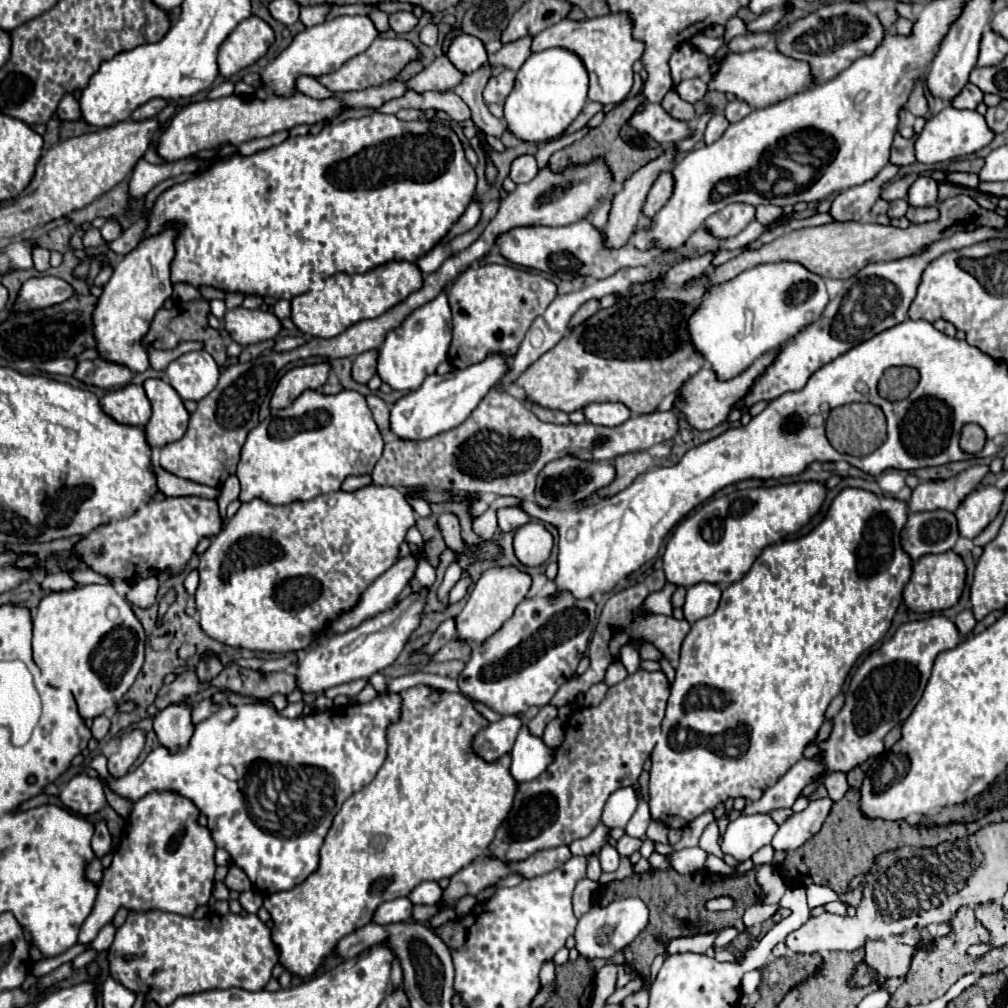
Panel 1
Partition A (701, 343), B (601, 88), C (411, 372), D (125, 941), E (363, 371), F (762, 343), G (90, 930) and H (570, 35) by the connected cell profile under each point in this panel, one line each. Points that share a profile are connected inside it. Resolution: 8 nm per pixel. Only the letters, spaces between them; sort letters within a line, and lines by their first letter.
A F
B H
C
D
E
G

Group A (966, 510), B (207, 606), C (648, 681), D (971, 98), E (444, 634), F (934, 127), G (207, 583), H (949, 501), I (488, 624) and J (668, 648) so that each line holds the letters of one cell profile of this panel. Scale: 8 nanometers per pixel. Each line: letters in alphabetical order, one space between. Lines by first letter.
A
B G
C
D
E
F
H
I
J

